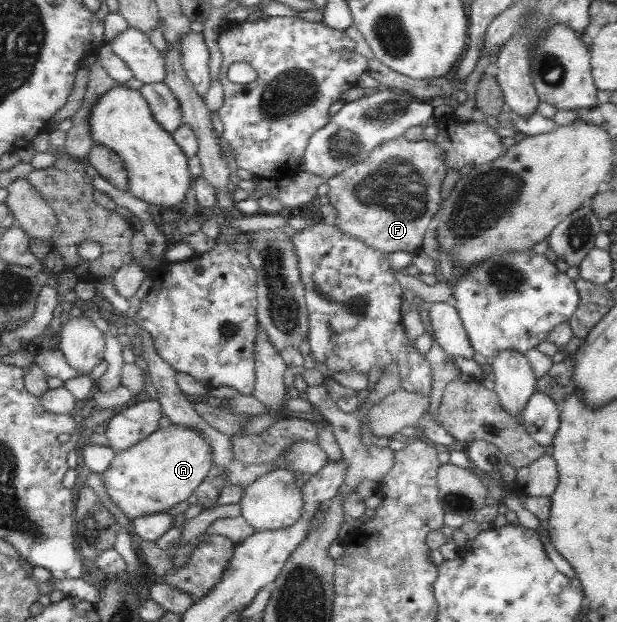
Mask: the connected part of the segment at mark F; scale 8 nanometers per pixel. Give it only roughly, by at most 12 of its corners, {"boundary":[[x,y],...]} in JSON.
{"boundary":[[403,136],[328,178],[332,224],[387,254],[421,247],[444,151]]}

